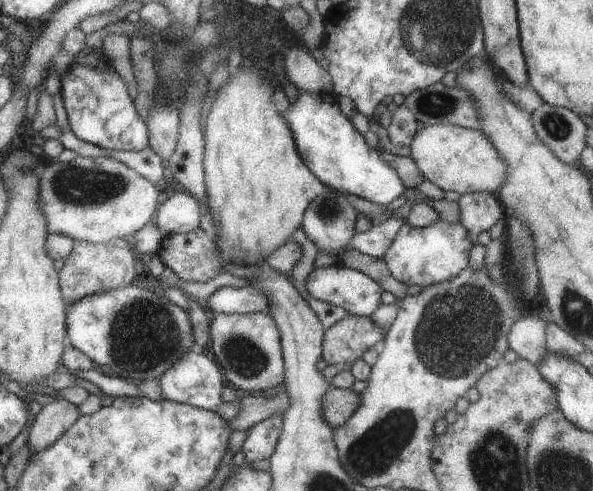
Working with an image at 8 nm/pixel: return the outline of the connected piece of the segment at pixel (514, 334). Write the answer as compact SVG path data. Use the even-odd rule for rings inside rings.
M521 315L505 335L508 349L536 365L546 352L544 329L547 323L535 315Z

